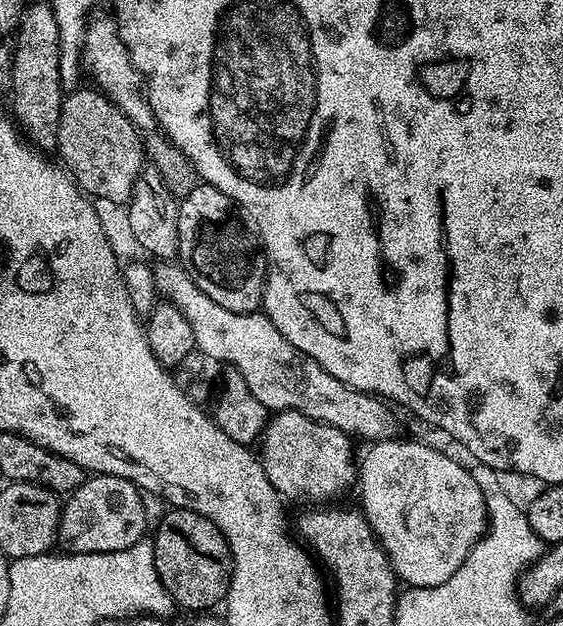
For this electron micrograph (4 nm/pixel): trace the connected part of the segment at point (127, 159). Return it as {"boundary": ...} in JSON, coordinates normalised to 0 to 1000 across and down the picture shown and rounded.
{"boundary":[[[158,137],[128,142],[112,158],[101,203],[101,246],[151,310],[174,321],[227,327],[238,294],[258,265],[249,212],[179,144]]]}

